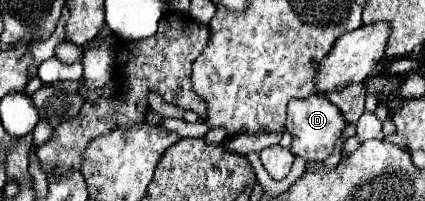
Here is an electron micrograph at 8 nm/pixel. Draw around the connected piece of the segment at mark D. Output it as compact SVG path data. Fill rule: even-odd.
M312 95L308 99L294 99L288 103L288 117L286 117L286 131L292 135L292 147L290 151L296 157L302 157L304 161L324 161L332 149L338 137L342 135L346 127L346 121L342 119L342 113L336 105L332 105L324 95Z

